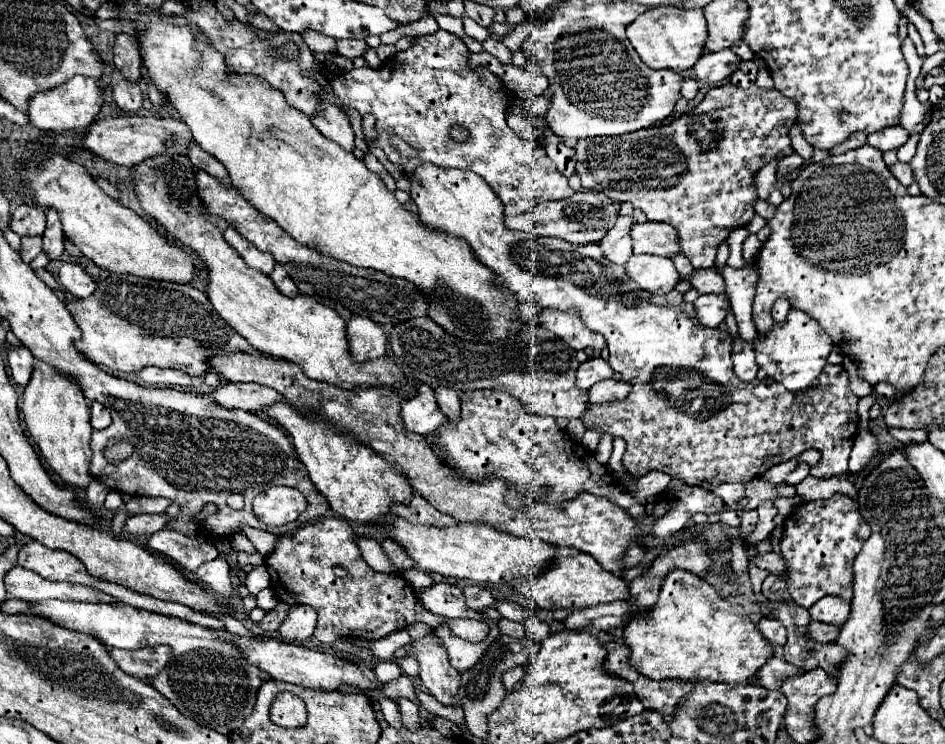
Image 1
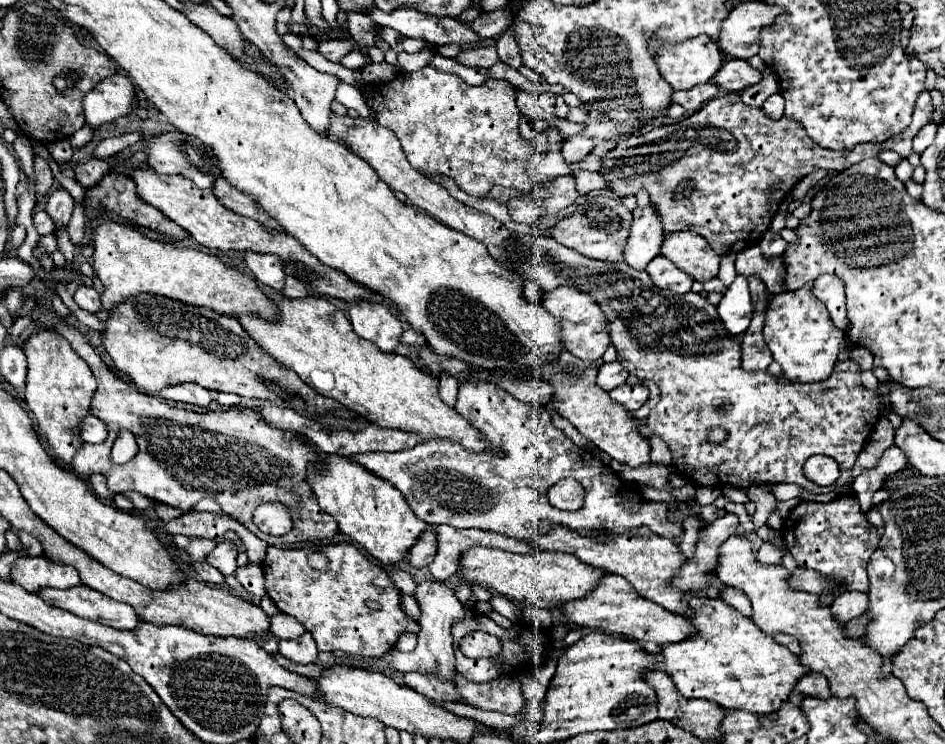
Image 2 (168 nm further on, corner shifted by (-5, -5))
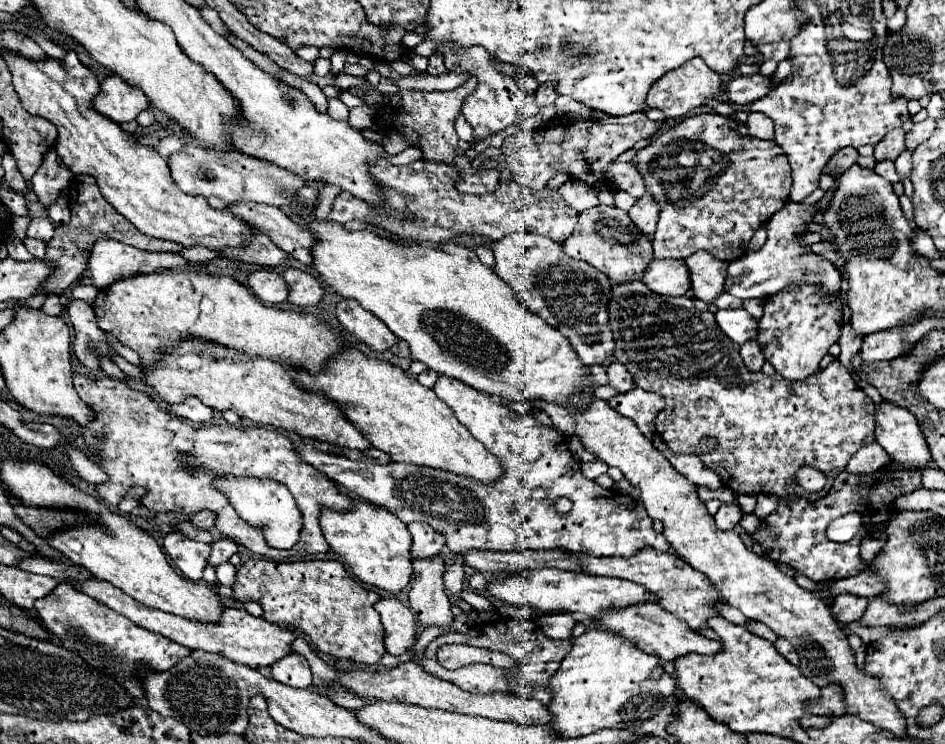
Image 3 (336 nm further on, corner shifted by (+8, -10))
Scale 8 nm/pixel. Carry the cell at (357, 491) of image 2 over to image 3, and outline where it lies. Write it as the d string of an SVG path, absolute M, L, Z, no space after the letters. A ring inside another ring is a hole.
M353 500L353 506L347 512L337 512L331 508L323 508L319 516L321 530L331 546L353 570L353 574L371 586L397 594L411 580L411 534L407 526L391 514L387 508L369 504L365 500Z

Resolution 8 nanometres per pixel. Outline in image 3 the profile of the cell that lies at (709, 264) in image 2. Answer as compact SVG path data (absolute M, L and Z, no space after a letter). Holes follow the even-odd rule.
M703 250L687 256L683 262L689 270L691 290L695 292L695 298L711 304L713 298L723 292L727 262L713 258Z

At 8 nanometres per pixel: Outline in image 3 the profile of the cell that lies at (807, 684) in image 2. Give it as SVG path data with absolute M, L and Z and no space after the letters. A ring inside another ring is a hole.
M825 686L821 688L819 700L807 700L805 710L811 714L823 714L823 716L839 716L845 714L843 704L843 690L839 686Z

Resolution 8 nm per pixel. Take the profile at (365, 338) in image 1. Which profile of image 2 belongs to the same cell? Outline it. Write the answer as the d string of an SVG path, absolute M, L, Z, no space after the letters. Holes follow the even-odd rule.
M358 301L348 311L354 333L378 345L380 351L394 351L402 337L402 321L382 303Z

